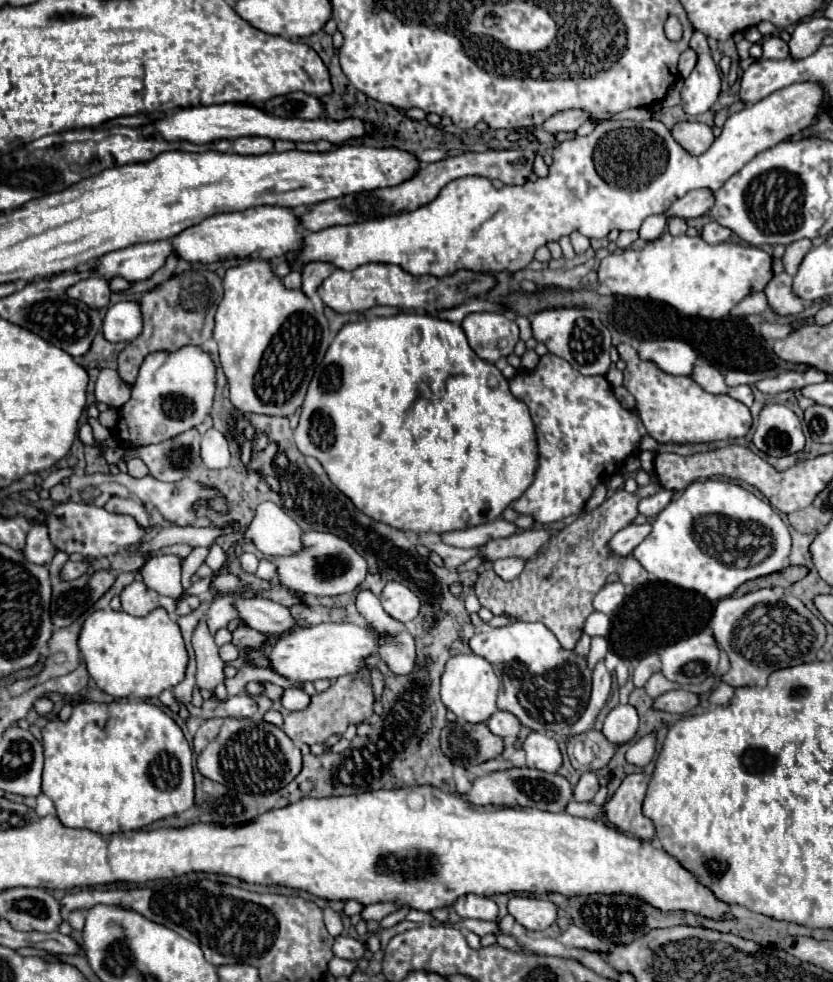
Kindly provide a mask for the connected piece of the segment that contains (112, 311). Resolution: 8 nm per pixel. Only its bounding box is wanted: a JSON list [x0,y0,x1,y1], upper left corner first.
[102,301,142,343]

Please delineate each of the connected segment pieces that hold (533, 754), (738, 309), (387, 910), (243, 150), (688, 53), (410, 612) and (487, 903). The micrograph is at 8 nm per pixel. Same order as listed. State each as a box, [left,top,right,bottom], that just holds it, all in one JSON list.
[[522,731,562,773],[730,293,768,317],[360,903,396,921],[234,137,274,155],[678,49,696,77],[380,581,420,623],[454,895,498,921]]

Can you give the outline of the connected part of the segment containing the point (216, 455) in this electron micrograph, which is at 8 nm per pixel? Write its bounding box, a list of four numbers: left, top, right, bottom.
[202,427,230,469]

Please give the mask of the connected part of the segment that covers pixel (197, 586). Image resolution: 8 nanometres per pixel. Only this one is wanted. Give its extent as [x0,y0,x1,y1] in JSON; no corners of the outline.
[184,577,210,597]

